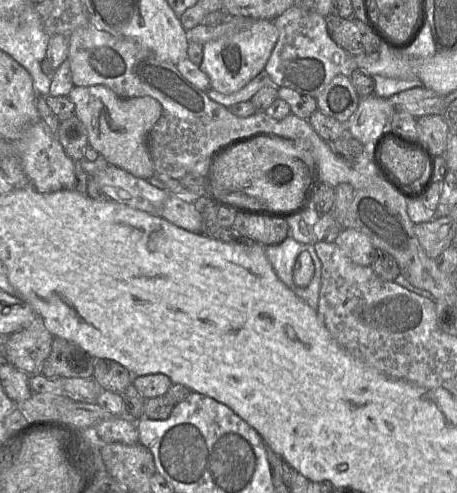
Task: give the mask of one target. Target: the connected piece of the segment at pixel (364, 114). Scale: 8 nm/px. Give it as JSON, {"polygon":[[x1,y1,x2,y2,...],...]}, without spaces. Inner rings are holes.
{"polygon":[[371,94,361,98,355,113,347,122,350,135,366,147,366,152,374,147,390,131,390,105,387,98,381,98,376,94]]}

